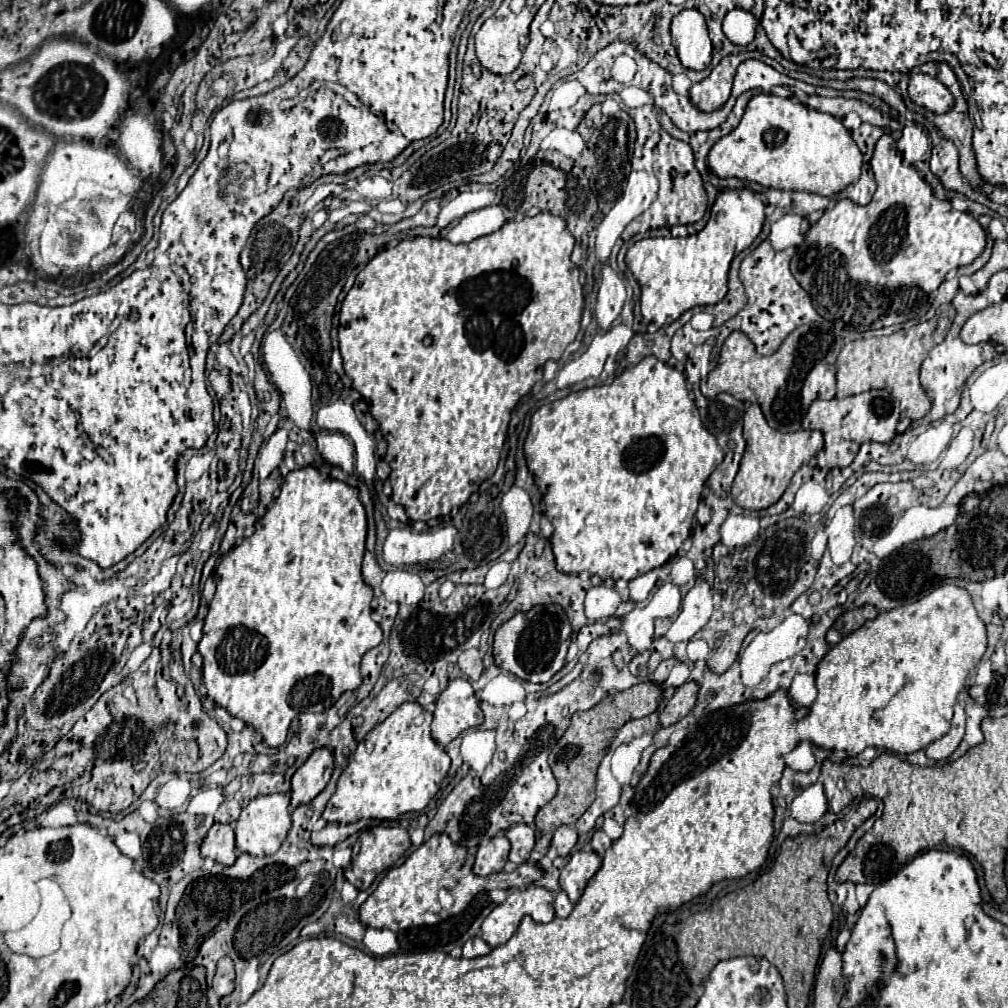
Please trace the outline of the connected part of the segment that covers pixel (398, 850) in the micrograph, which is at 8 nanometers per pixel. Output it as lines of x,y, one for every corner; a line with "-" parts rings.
373,827
360,833
352,861
344,871
344,877
358,889
364,891
372,881
390,869
410,849
410,837
404,827

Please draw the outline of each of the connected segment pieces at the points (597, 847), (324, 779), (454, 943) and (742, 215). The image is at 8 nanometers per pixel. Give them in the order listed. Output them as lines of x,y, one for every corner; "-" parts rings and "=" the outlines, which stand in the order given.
598,829
598,831
594,833
590,845
592,845
592,849
594,849
598,855
604,855
604,851
612,845
612,841
610,841
610,837
608,837
602,829
=
322,747
316,749
308,761
296,769
292,775
292,787
290,787
290,803
292,807
310,803
330,781
334,769
332,753
=
486,891
478,893
472,903
458,915
434,925
434,927
420,927
420,929
408,929
408,931
402,931
398,933
398,939
400,939
400,951
402,953
418,953
418,951
430,951
430,949
436,949
436,951
442,951
442,953
450,953
454,947
462,947
468,939
476,937
480,933
480,925
482,921
488,917
488,913
494,909
494,901
490,899
490,895
=
726,189
718,193
702,231
688,237
652,237
634,243
626,253
626,265
640,283
644,319
662,327
692,307
720,303
728,291
730,261
760,235
766,219
764,207
764,201
748,189

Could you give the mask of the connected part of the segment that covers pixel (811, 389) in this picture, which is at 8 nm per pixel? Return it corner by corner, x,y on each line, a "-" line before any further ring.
802,325
794,329
780,349
764,357
742,331
730,333
724,341
718,365
701,380
700,391
704,397
716,397
726,391
732,397
748,403
758,403
768,425
782,433
800,429
800,421
814,399
834,399
836,395
836,357
842,349
842,339
816,325

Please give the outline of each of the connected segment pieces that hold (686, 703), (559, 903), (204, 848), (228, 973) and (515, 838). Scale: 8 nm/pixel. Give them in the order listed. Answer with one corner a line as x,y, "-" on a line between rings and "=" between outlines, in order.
688,681
688,683
680,685
676,689
676,693
672,695
672,699
666,703
666,707
662,709
660,725
668,727
668,725
674,725
680,719
684,719
690,713
692,705
696,703
698,691
700,691
700,685
696,681
=
560,891
560,893
556,895
556,899
554,899
554,909
556,909
556,917
568,917
570,911
574,909
574,905
570,903
570,899
568,899
568,895
566,895
564,891
=
222,823
212,825
200,843
200,853
202,857
210,857
222,865
234,865
238,853
234,845
232,825
222,825
=
222,957
218,961
218,969
216,969
216,975
214,975
214,983
212,983
212,989
224,997
224,995
230,995
234,991
234,963
230,957
=
514,825
506,831
506,837
512,843
512,851
510,851
510,861
520,865
526,863
530,859
530,851
534,847
534,829
530,825

